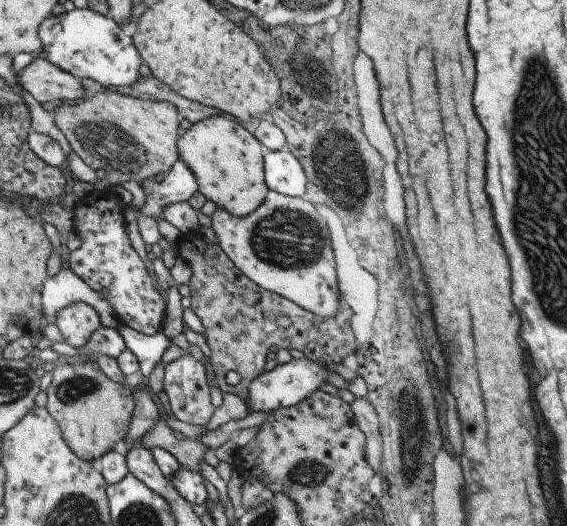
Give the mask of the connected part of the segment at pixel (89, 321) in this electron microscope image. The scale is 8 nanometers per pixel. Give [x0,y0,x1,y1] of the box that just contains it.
[57,302,103,347]

